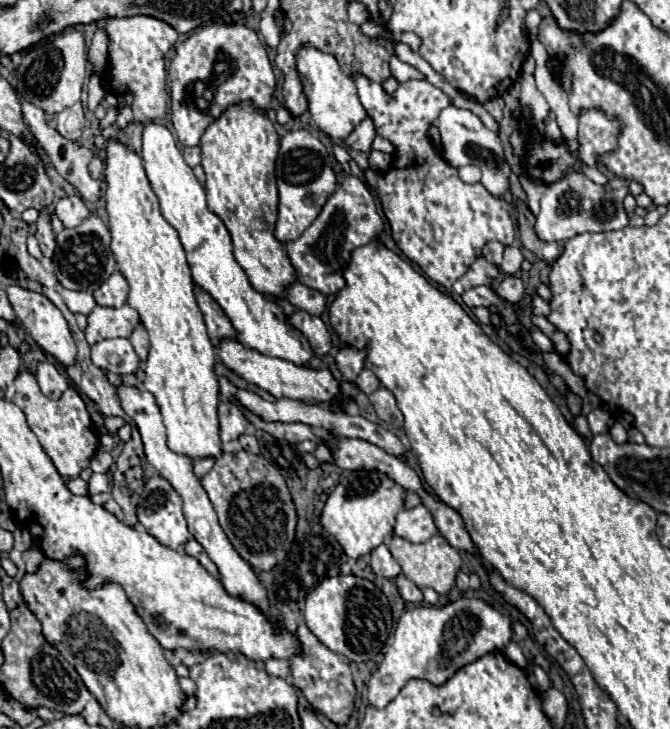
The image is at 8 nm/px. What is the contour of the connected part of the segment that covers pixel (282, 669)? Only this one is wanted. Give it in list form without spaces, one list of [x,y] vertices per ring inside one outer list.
[[[270,658],[266,662],[266,672],[270,676],[278,676],[278,678],[286,678],[290,674],[290,666],[286,660],[276,660],[276,658]]]

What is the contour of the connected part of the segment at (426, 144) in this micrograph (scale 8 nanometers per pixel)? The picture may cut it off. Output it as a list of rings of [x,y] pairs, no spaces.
[[[354,76],[354,82],[376,132],[388,138],[396,148],[390,170],[378,174],[368,168],[364,171],[366,182],[382,202],[396,246],[404,256],[416,262],[428,278],[448,290],[468,272],[472,262],[482,254],[484,244],[492,240],[505,246],[513,243],[516,230],[508,212],[508,202],[494,200],[482,184],[462,182],[458,170],[434,150],[428,128],[450,104],[450,98],[442,90],[426,80],[408,80],[388,94],[366,76]]]

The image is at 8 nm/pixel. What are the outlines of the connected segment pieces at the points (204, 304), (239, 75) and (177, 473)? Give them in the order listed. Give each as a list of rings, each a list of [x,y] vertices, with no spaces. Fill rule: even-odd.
[[[194,286],[194,296],[196,296],[198,308],[204,316],[208,336],[210,336],[210,340],[214,340],[214,346],[218,346],[218,342],[222,338],[234,338],[234,328],[232,328],[228,316],[222,312],[222,308],[214,302],[214,298],[208,292],[204,292],[200,286]]]
[[[212,24],[212,26],[194,30],[190,38],[176,48],[176,58],[170,64],[168,76],[172,80],[172,86],[170,86],[172,124],[176,128],[176,136],[182,146],[198,146],[206,126],[212,124],[230,104],[252,100],[258,110],[266,110],[276,84],[274,68],[270,64],[268,52],[258,40],[252,26],[248,24]]]
[[[120,382],[116,386],[116,394],[120,398],[122,410],[136,422],[138,432],[142,436],[142,444],[144,444],[144,454],[146,460],[160,472],[162,478],[166,478],[172,488],[180,494],[182,502],[184,502],[184,516],[188,520],[188,528],[190,534],[204,546],[204,550],[208,552],[208,556],[212,558],[212,562],[218,566],[220,570],[220,582],[222,586],[228,590],[228,594],[240,596],[252,604],[256,604],[262,612],[270,612],[270,602],[266,598],[266,590],[262,588],[262,584],[258,584],[258,578],[254,574],[254,570],[250,568],[248,562],[244,562],[240,558],[240,554],[234,550],[234,546],[230,544],[228,536],[224,534],[222,526],[218,524],[218,516],[210,504],[210,498],[206,494],[206,490],[202,488],[200,480],[194,476],[192,472],[192,460],[188,456],[178,456],[176,452],[170,452],[170,448],[166,448],[166,428],[162,428],[162,416],[158,412],[158,404],[154,404],[154,396],[150,396],[150,392],[146,390],[138,390],[136,386],[128,386],[124,382]]]

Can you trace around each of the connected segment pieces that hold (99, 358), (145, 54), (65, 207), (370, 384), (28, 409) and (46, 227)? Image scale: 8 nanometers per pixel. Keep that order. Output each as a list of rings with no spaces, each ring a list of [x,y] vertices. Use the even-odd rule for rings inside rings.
[[[112,338],[100,340],[92,346],[92,362],[108,372],[118,376],[132,374],[140,366],[140,358],[136,356],[128,338]]]
[[[150,16],[110,18],[110,20],[106,20],[104,28],[106,28],[106,36],[108,36],[108,66],[110,66],[110,70],[104,72],[104,88],[114,96],[134,94],[134,100],[132,100],[132,120],[134,122],[146,124],[146,122],[162,120],[166,116],[166,102],[168,102],[164,56],[176,44],[178,32],[174,32],[174,28],[170,28],[168,24],[162,24],[162,20],[154,20]]]
[[[66,196],[66,198],[58,200],[54,206],[54,212],[62,220],[64,228],[74,228],[74,226],[82,224],[90,214],[90,210],[86,208],[86,204],[80,196]]]
[[[364,368],[364,370],[360,372],[360,376],[356,378],[356,386],[360,388],[360,392],[364,392],[364,394],[372,394],[372,392],[380,386],[380,380],[376,378],[376,374],[374,374],[372,370]]]
[[[22,372],[6,388],[4,398],[8,402],[16,404],[28,416],[30,430],[38,436],[44,452],[50,456],[50,460],[54,462],[54,466],[62,478],[76,478],[80,474],[80,470],[84,470],[90,464],[90,458],[94,456],[96,446],[98,446],[98,438],[96,438],[94,428],[92,428],[92,420],[86,412],[84,402],[72,386],[62,394],[60,400],[50,400],[40,392],[34,374]]]
[[[42,212],[40,216],[38,216],[38,220],[36,220],[36,238],[38,238],[38,242],[40,242],[40,248],[42,248],[42,252],[44,252],[44,256],[52,256],[54,254],[54,248],[56,248],[56,236],[54,236],[54,232],[52,232],[52,224],[50,224],[50,218],[52,218],[52,214],[48,214],[48,212]]]

